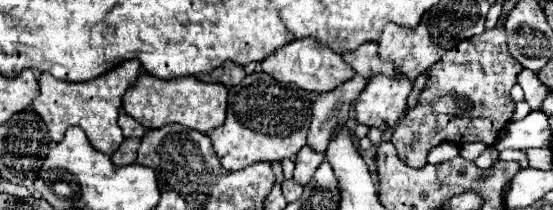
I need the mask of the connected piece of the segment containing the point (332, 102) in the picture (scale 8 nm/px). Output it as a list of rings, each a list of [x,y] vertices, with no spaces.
[[[354,75],[334,91],[318,95],[312,105],[312,123],[308,129],[308,145],[316,153],[324,155],[328,137],[332,137],[336,127],[348,119],[348,109],[358,99],[360,89],[364,89],[366,83],[368,79],[364,79],[362,75]]]

